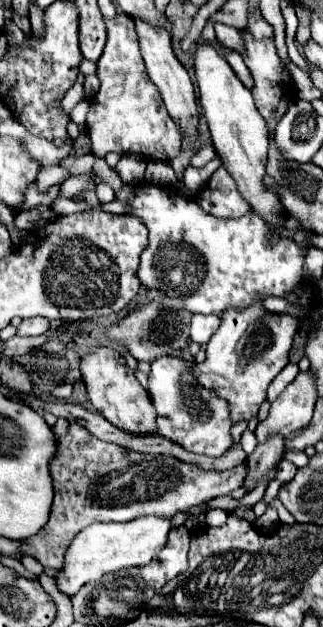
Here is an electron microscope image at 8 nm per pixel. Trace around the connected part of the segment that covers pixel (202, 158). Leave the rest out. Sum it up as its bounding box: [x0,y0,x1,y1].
[190,139,216,168]

